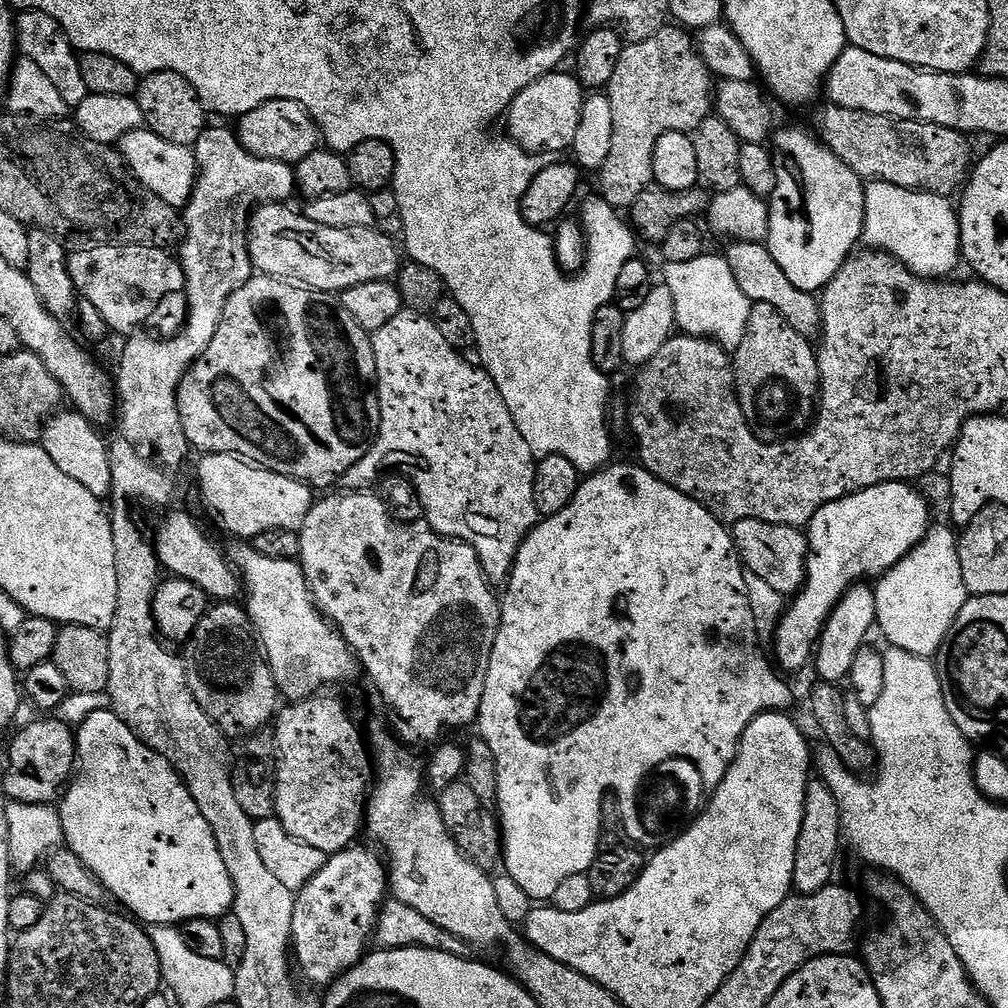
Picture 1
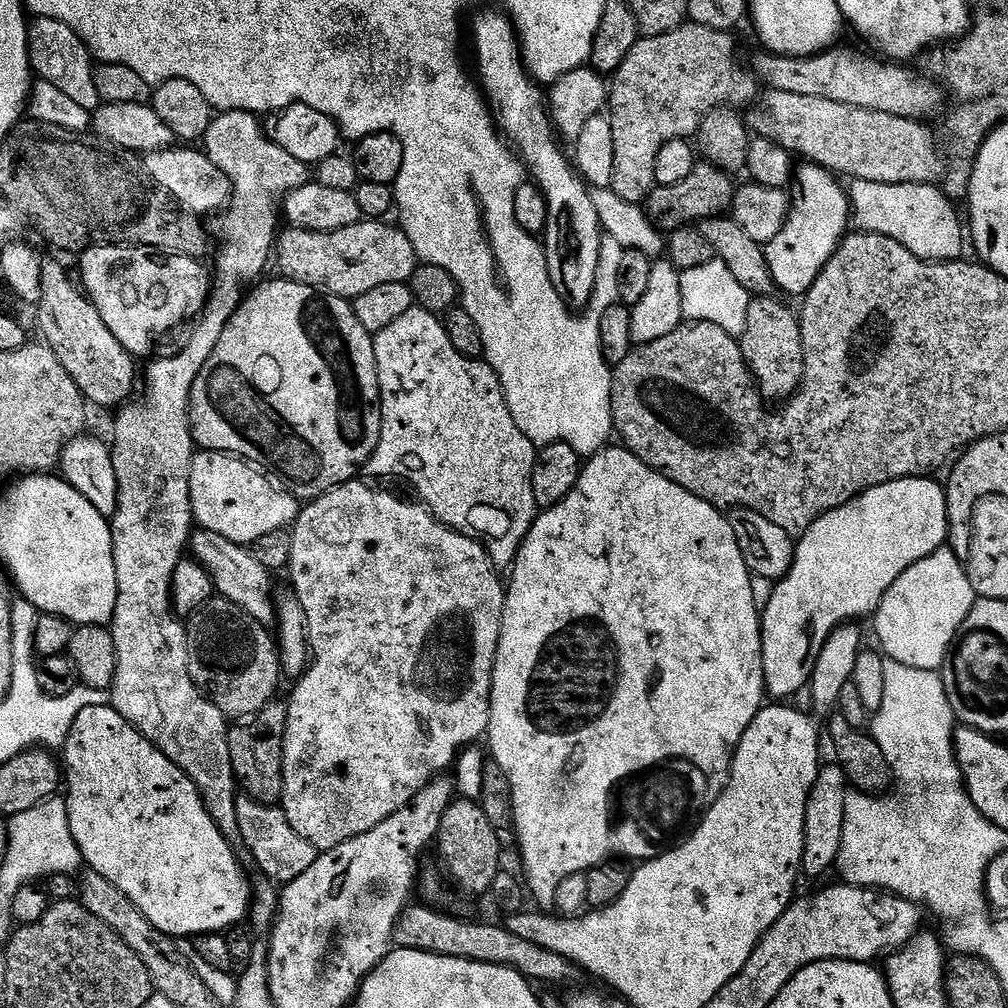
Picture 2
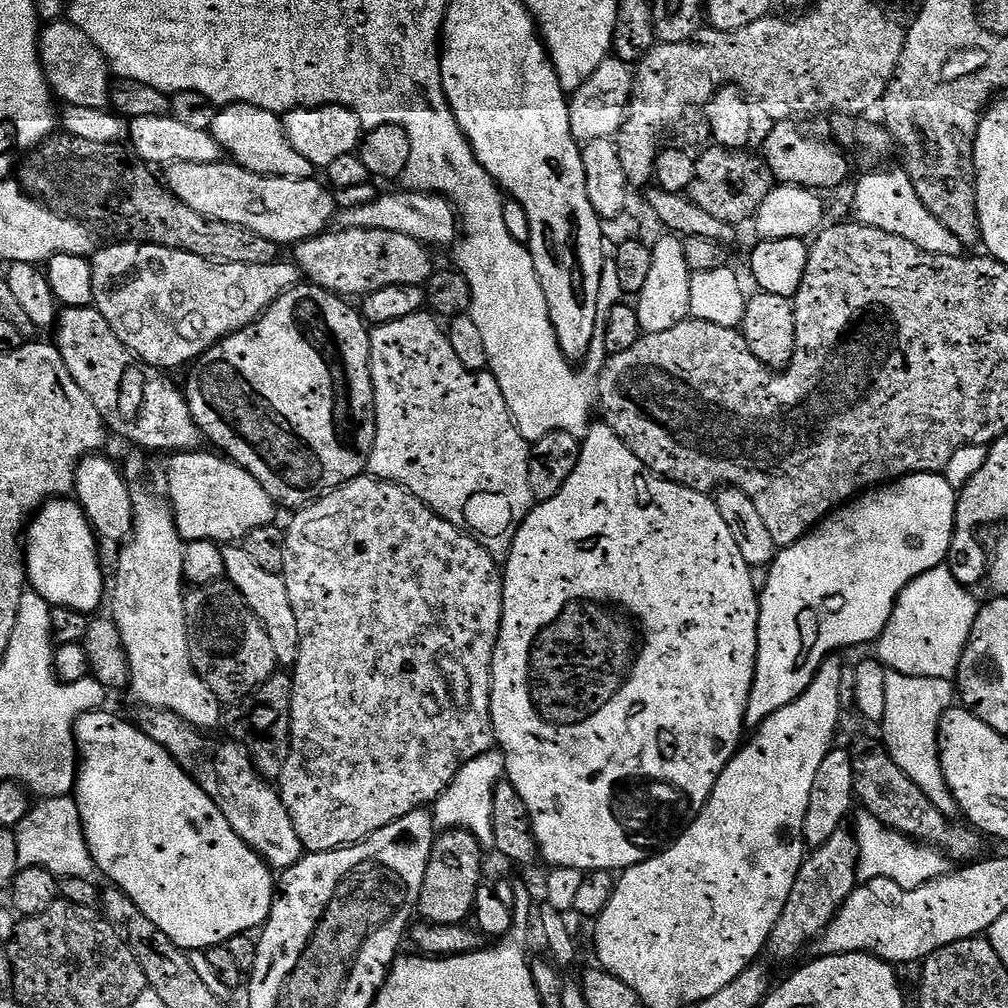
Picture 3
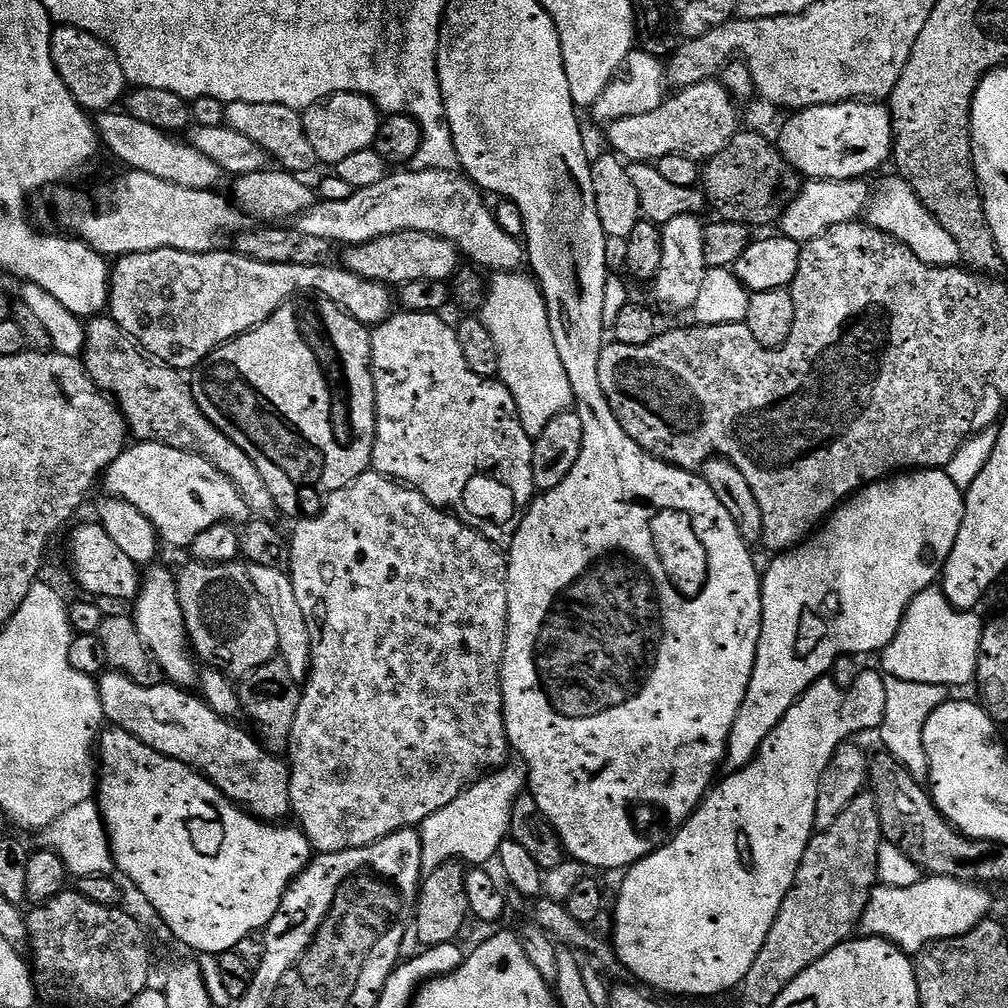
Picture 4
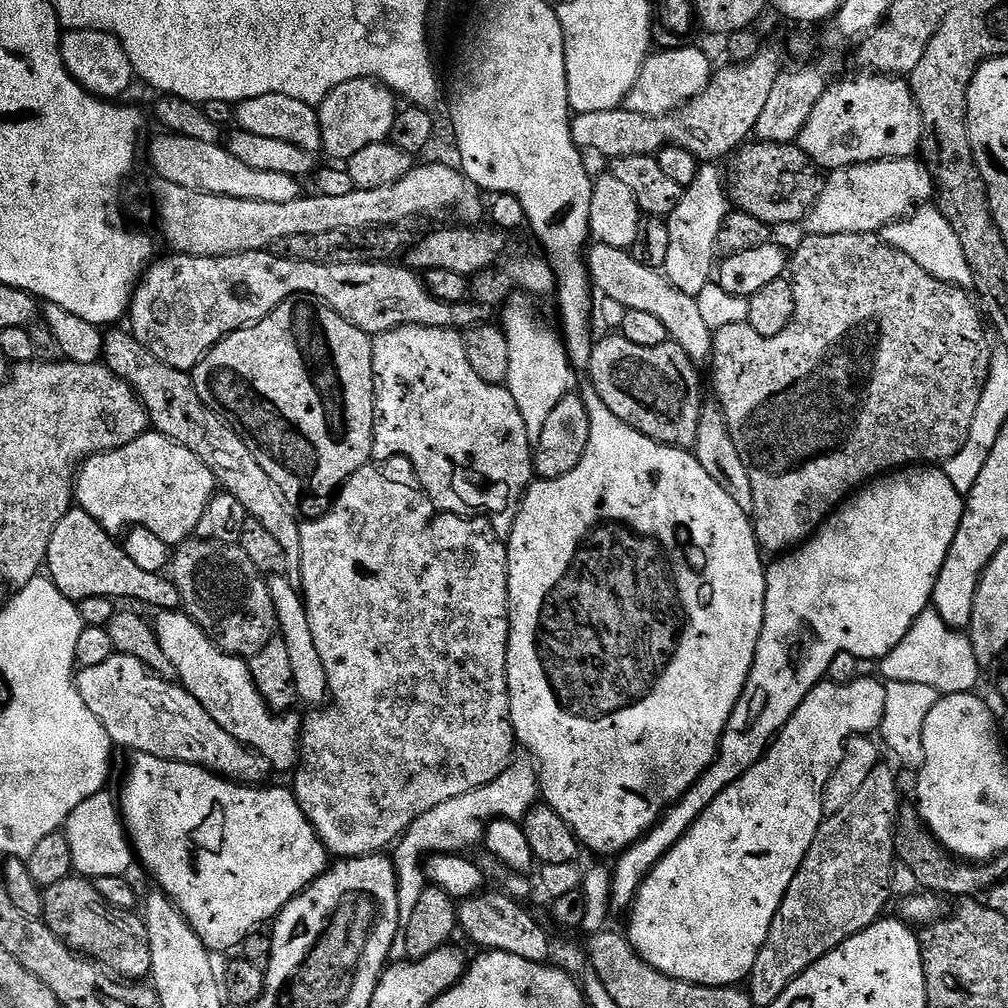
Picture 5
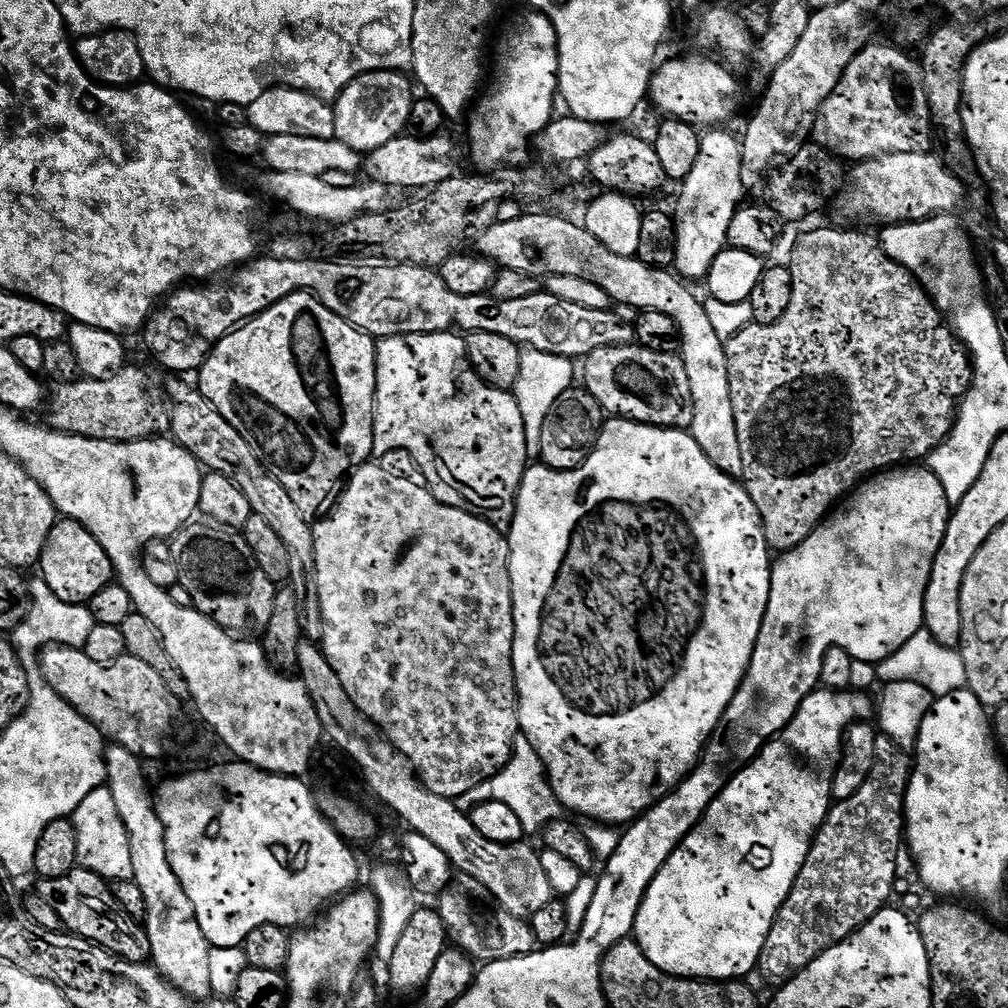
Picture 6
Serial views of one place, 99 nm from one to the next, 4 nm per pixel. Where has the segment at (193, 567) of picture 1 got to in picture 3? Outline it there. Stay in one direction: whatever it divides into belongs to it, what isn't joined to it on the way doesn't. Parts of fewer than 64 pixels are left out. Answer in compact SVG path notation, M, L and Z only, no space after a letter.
M242 546L224 548L224 575L246 598L248 609L262 622L266 634L270 634L270 642L274 645L274 658L281 669L288 670L298 662L300 639L298 638L298 618L294 614L294 606L290 606L290 594L286 594L286 582L281 574L270 574L260 569L250 554Z

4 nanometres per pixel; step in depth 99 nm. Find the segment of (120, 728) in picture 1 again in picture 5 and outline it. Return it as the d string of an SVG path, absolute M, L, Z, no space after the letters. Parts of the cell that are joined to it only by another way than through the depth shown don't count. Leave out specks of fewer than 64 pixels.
M135 753L128 764L128 777L124 780L124 793L118 796L119 810L122 813L123 823L126 825L127 835L134 845L135 855L148 867L148 872L157 880L159 891L176 903L181 914L190 922L190 926L202 938L202 942L212 952L227 953L227 948L239 949L244 939L251 932L257 931L261 926L275 921L276 915L290 903L299 892L309 888L318 877L329 867L330 853L324 843L318 838L314 826L302 814L302 806L298 806L295 791L288 788L264 788L251 784L237 784L234 780L227 780L224 776L217 776L215 772L207 772L197 764L174 762L154 758L150 754Z

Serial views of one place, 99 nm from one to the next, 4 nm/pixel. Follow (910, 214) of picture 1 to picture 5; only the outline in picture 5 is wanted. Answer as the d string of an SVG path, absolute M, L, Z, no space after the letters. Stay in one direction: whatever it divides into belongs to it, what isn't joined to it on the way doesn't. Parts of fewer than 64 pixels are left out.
M917 207L912 215L904 217L903 220L895 220L893 224L887 224L878 235L892 248L910 254L910 258L914 258L914 262L918 262L918 266L922 266L926 274L947 284L955 284L957 288L972 288L972 271L966 262L966 254L962 254L962 242L958 242L954 226L946 222L939 207Z

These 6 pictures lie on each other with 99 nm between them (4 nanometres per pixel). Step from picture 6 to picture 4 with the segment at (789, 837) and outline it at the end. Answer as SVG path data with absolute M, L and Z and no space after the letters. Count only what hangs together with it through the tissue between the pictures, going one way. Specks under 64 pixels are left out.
M862 670L858 674L858 682L854 682L851 695L864 696L868 705L864 708L864 716L855 716L852 713L852 704L840 700L834 694L841 693L840 687L830 678L815 680L810 687L803 692L799 700L786 710L782 722L774 726L770 738L762 742L758 754L742 770L725 775L725 780L715 785L708 795L700 802L699 808L675 829L674 835L663 846L649 851L644 859L632 865L623 873L624 881L620 884L620 893L616 896L616 940L614 939L614 956L620 964L633 976L633 981L639 982L645 989L653 993L665 992L668 996L716 996L719 992L728 992L739 989L741 982L750 974L750 966L754 966L754 958L758 958L758 950L762 950L762 942L766 942L766 934L770 934L770 926L778 918L778 910L786 898L786 894L794 886L794 878L798 874L798 866L802 862L802 854L806 854L806 846L814 835L816 819L814 810L818 806L818 782L822 778L822 770L830 762L834 750L842 743L851 741L856 728L868 728L880 725L884 721L884 676L879 671L868 672Z

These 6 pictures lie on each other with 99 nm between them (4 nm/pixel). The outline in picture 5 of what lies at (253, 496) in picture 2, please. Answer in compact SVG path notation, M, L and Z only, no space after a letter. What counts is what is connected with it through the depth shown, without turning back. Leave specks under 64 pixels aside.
M149 430L126 446L112 452L99 452L90 456L78 469L74 481L74 500L78 508L96 519L111 534L125 531L124 524L132 528L150 530L169 546L183 544L195 533L198 522L212 497L217 495L218 485L212 471L198 458L190 454L186 446L166 438L161 432Z

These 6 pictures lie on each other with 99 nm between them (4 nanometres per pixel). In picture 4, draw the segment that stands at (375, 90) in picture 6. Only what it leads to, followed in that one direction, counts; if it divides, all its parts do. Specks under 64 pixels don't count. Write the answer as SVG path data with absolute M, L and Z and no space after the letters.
M339 92L329 96L327 100L303 109L302 115L306 136L314 146L319 163L324 166L334 166L357 150L373 147L382 123L382 113L376 103L357 92Z

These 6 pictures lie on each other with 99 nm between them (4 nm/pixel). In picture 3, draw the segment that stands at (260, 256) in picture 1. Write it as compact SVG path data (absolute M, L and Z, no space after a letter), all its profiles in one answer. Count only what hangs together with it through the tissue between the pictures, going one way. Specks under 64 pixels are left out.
M341 227L339 231L329 230L295 245L294 263L307 283L345 298L363 298L385 286L424 286L432 276L431 251L421 240L394 230Z

